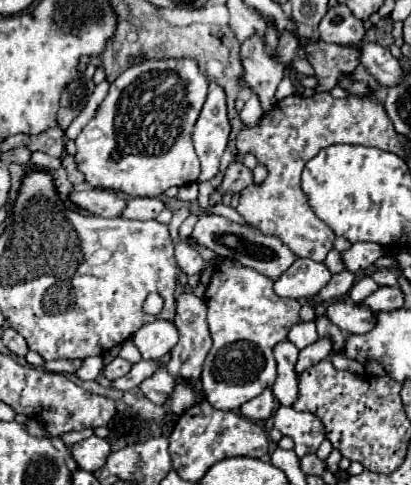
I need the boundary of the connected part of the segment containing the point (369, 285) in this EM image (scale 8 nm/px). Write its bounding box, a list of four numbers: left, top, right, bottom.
[349,277,379,305]

